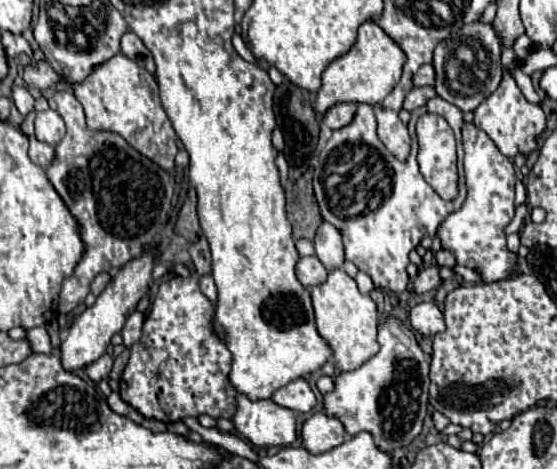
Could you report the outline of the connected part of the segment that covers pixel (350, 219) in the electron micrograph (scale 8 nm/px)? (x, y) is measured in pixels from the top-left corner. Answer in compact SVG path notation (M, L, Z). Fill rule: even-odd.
M439 96L431 98L423 108L411 112L409 134L411 134L411 152L409 158L395 160L391 152L377 138L377 122L373 108L369 104L357 104L355 120L347 128L333 130L333 136L327 140L325 148L319 152L319 164L313 172L315 198L321 208L325 222L333 224L345 244L345 258L353 262L361 272L369 274L375 288L383 292L403 292L409 284L407 264L409 252L425 238L435 236L437 226L447 218L447 214L461 208L465 200L465 176L463 176L463 150L461 150L461 128L463 112ZM425 112L443 116L455 132L457 154L459 154L459 194L455 200L443 200L419 174L417 166L417 140L415 140L415 122Z

